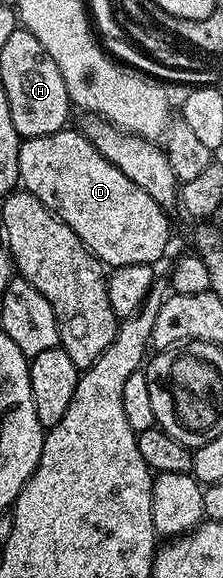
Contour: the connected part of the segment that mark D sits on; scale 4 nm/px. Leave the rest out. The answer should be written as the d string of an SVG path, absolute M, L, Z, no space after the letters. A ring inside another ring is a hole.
M66 128L51 136L27 138L19 150L20 185L30 190L57 218L61 218L83 240L83 244L106 267L131 264L157 264L169 246L169 218L166 207L160 206L139 184L127 180L115 164L111 164L97 151L77 128Z

